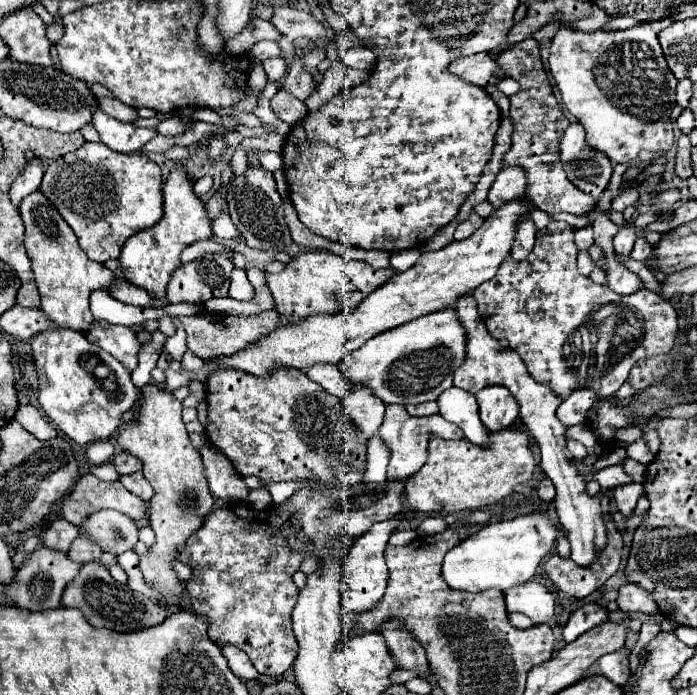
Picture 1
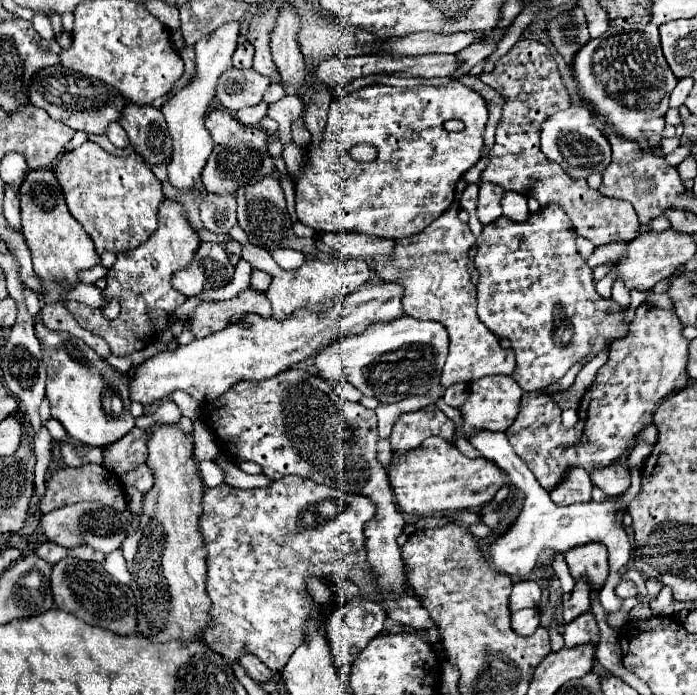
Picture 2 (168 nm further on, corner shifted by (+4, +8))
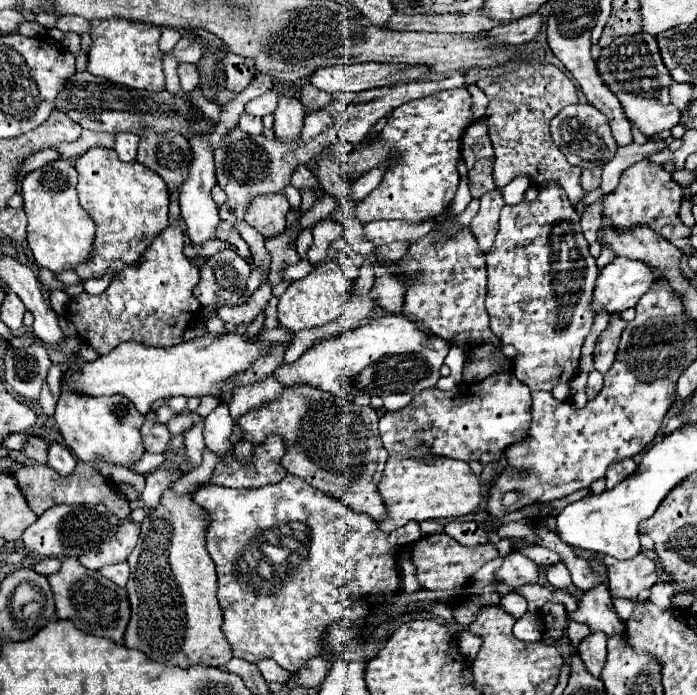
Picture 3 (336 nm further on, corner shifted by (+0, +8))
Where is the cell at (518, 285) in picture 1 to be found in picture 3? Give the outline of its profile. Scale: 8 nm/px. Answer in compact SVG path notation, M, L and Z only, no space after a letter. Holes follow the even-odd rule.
M556 183L552 185L544 185L540 189L540 195L536 201L530 203L520 203L516 207L504 207L502 215L500 215L500 229L496 233L494 245L492 249L486 253L486 269L488 269L488 293L486 293L486 311L490 315L490 329L492 333L506 345L514 345L518 349L518 357L514 359L514 375L518 377L518 381L522 381L524 385L530 387L530 391L552 391L556 385L560 383L570 383L574 379L574 375L578 373L578 361L580 361L580 351L582 351L582 343L586 339L586 335L592 329L594 323L594 313L592 313L592 293L594 293L594 281L598 277L598 269L596 269L596 259L590 255L588 251L588 243L582 235L580 229L580 215L576 213L576 209L572 207L572 203L568 201L564 189L560 189Z

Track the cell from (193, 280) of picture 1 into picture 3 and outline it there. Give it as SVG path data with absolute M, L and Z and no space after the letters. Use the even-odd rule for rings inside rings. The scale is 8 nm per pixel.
M224 249L214 257L208 257L200 273L200 283L196 285L194 295L202 305L244 303L242 293L246 289L246 281L252 273L252 267L240 255L230 249Z

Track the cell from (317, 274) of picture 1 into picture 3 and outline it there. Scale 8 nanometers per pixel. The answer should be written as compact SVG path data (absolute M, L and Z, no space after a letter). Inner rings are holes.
M336 261L318 263L312 273L300 281L294 281L278 301L278 323L288 327L292 333L300 329L310 329L316 325L326 325L338 319L344 311L344 303L352 297L350 291L352 281L344 277L340 265Z

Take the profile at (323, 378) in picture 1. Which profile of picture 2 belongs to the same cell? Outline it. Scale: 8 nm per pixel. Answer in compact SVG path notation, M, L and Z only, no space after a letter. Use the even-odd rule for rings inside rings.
M336 383L334 387L336 387L336 391L338 391L344 399L348 399L348 401L360 401L360 399L362 399L362 393L360 393L356 387L352 387L352 385L340 385L340 383Z

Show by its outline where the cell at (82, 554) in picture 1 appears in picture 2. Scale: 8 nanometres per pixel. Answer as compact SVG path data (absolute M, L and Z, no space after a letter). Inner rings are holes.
M76 547L76 549L72 549L70 551L74 557L78 557L78 559L82 559L82 561L104 561L104 553L100 553L100 551L94 551L94 549L90 549L90 547Z

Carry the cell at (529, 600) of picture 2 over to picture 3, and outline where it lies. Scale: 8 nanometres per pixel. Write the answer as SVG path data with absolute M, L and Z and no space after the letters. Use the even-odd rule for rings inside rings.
M510 593L510 595L502 597L500 607L502 607L504 611L508 611L512 617L518 619L518 617L522 617L522 615L526 613L526 609L528 609L528 601L526 601L522 595L518 595L518 593Z

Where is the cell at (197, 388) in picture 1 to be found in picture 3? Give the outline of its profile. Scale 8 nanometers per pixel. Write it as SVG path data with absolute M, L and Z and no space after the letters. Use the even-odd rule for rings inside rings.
M202 397L202 399L200 399L200 405L198 405L198 409L196 409L194 413L196 413L198 417L206 417L218 403L220 403L220 401L218 401L216 397Z

